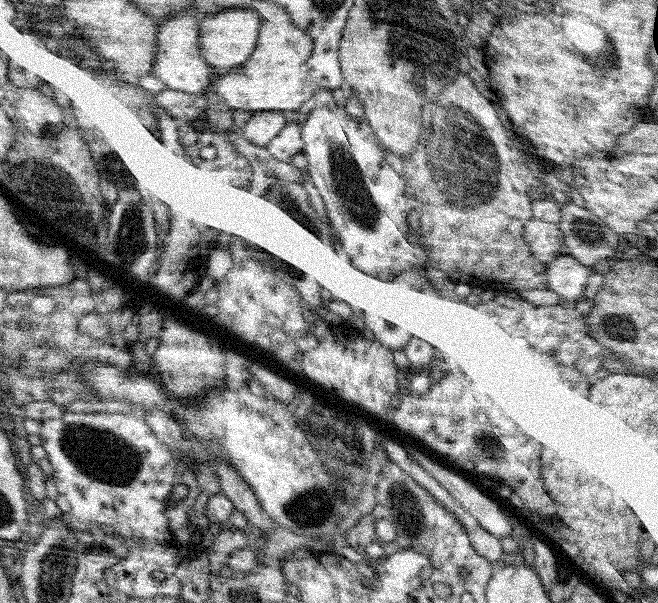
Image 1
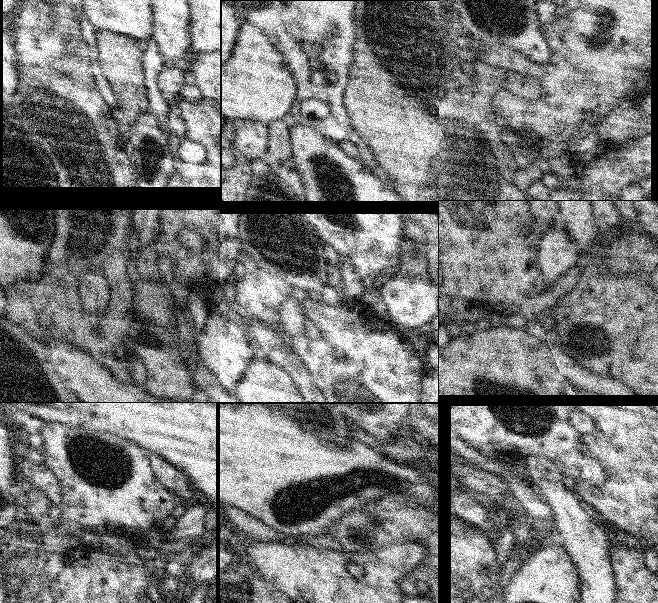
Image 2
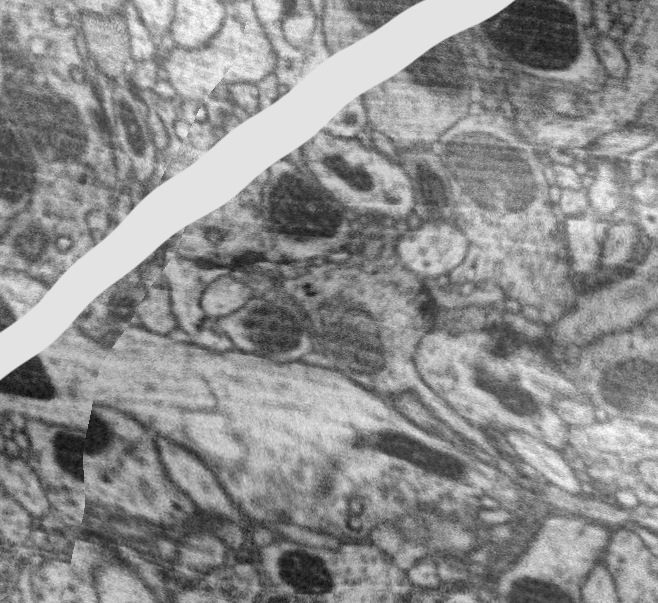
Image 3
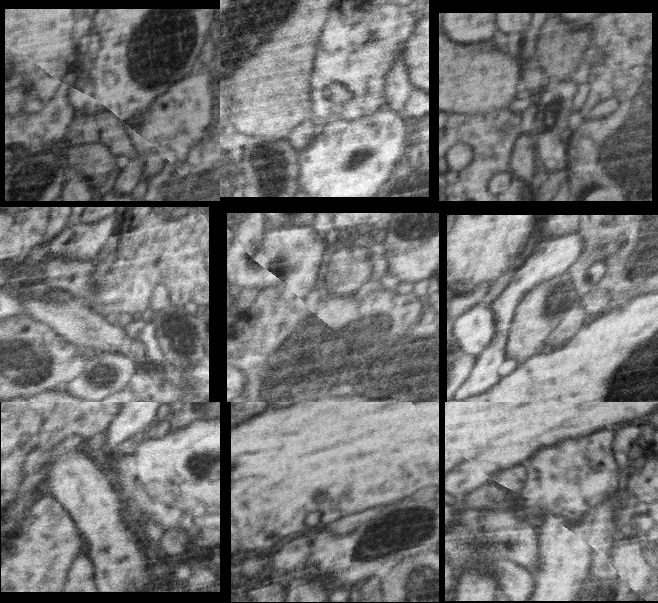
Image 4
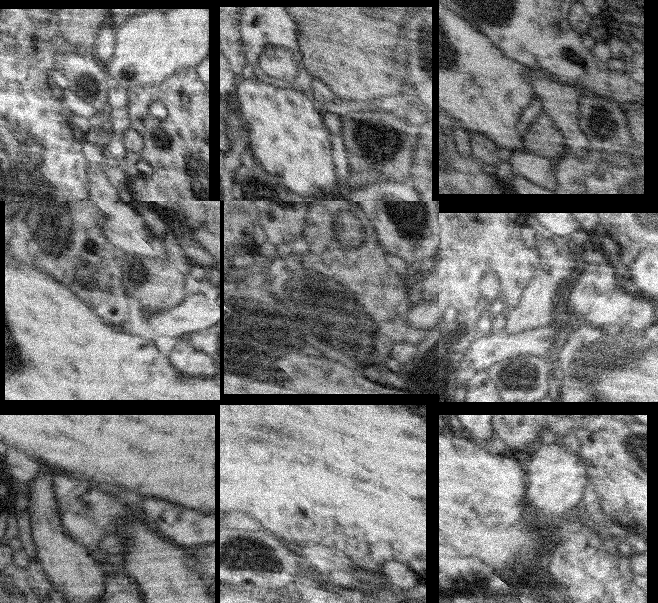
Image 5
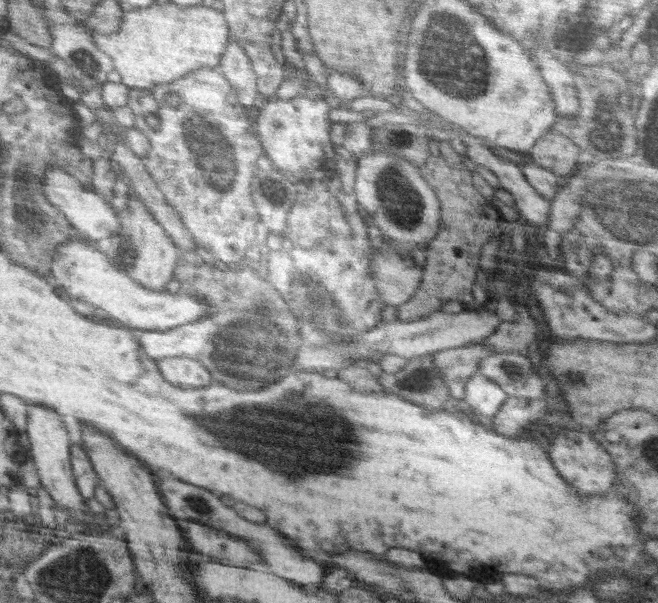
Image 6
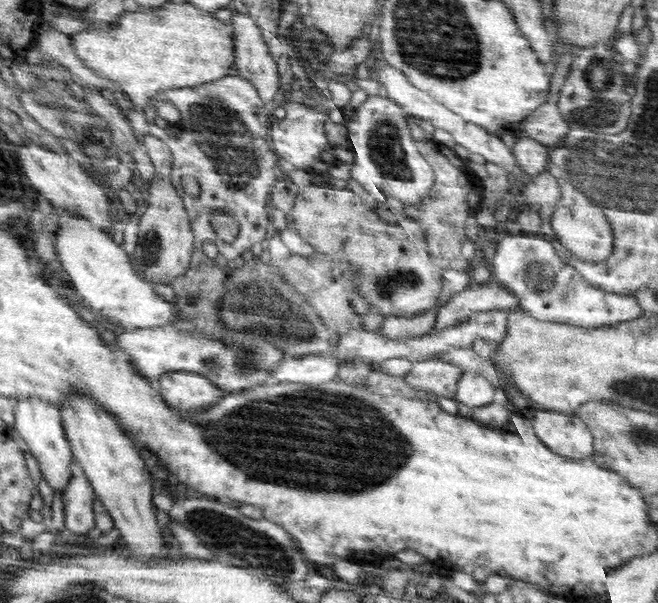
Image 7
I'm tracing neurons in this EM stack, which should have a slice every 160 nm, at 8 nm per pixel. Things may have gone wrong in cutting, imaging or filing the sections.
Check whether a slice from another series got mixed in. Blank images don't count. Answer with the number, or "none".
none

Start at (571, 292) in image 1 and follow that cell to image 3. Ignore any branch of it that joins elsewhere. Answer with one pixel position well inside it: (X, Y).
(585, 234)

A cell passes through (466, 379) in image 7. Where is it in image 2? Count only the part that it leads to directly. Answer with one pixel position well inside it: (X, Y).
(588, 542)

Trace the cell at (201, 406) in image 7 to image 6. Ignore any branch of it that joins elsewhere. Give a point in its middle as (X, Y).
(183, 372)

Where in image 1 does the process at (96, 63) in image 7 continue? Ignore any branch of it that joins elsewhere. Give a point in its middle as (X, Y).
(279, 74)

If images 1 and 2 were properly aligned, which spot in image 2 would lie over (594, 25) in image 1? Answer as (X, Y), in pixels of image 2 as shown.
(596, 14)

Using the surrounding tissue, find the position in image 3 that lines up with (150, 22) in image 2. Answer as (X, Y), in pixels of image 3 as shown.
(139, 20)

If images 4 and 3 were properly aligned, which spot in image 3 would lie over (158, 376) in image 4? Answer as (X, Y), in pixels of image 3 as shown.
(471, 369)

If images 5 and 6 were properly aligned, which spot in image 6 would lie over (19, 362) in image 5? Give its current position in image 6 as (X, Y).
(7, 348)

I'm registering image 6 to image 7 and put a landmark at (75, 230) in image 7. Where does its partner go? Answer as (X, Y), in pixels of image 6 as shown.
(42, 215)

